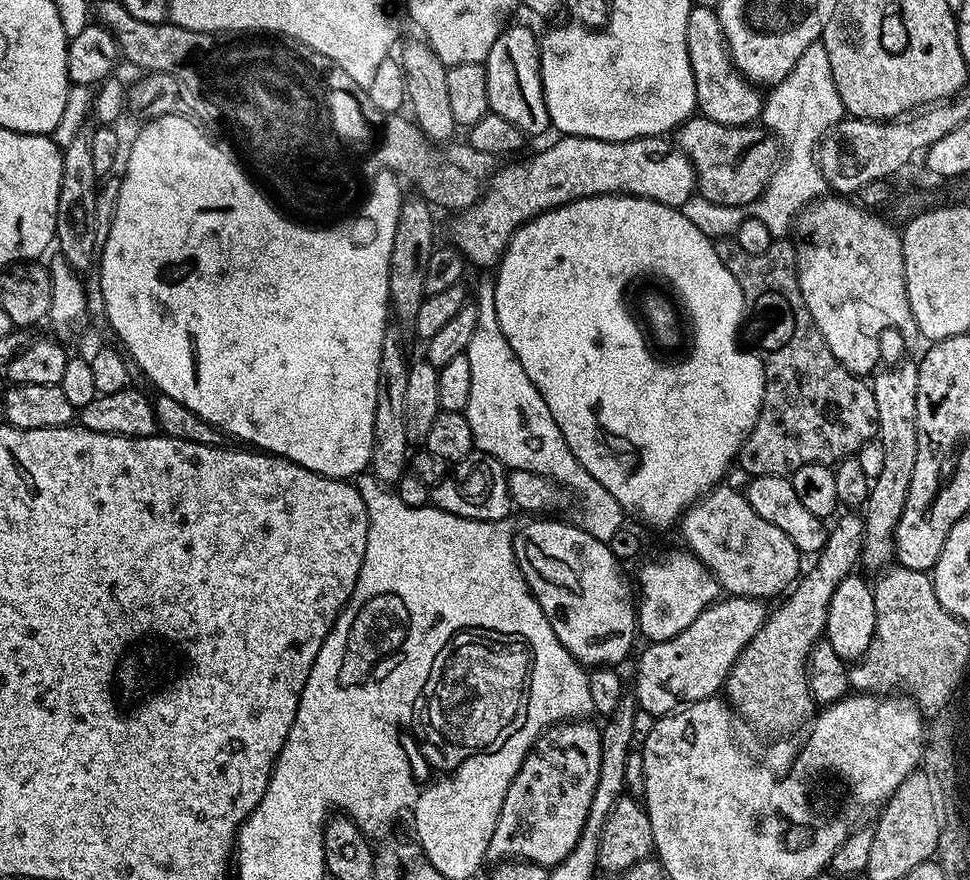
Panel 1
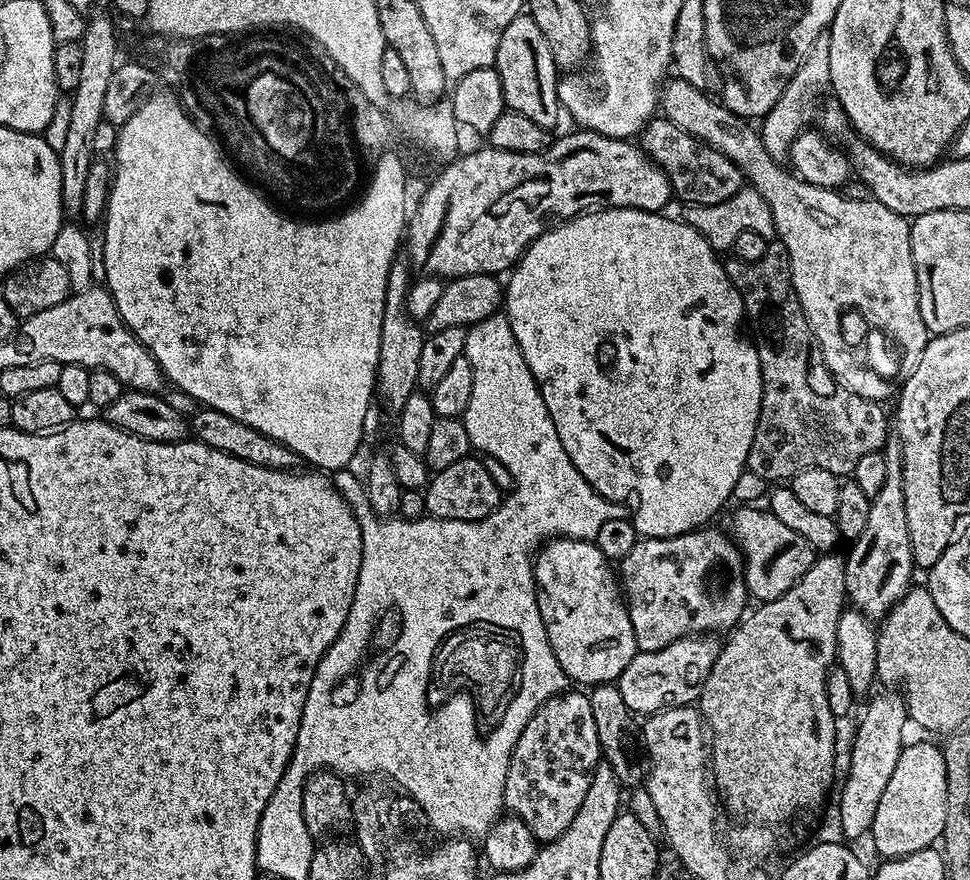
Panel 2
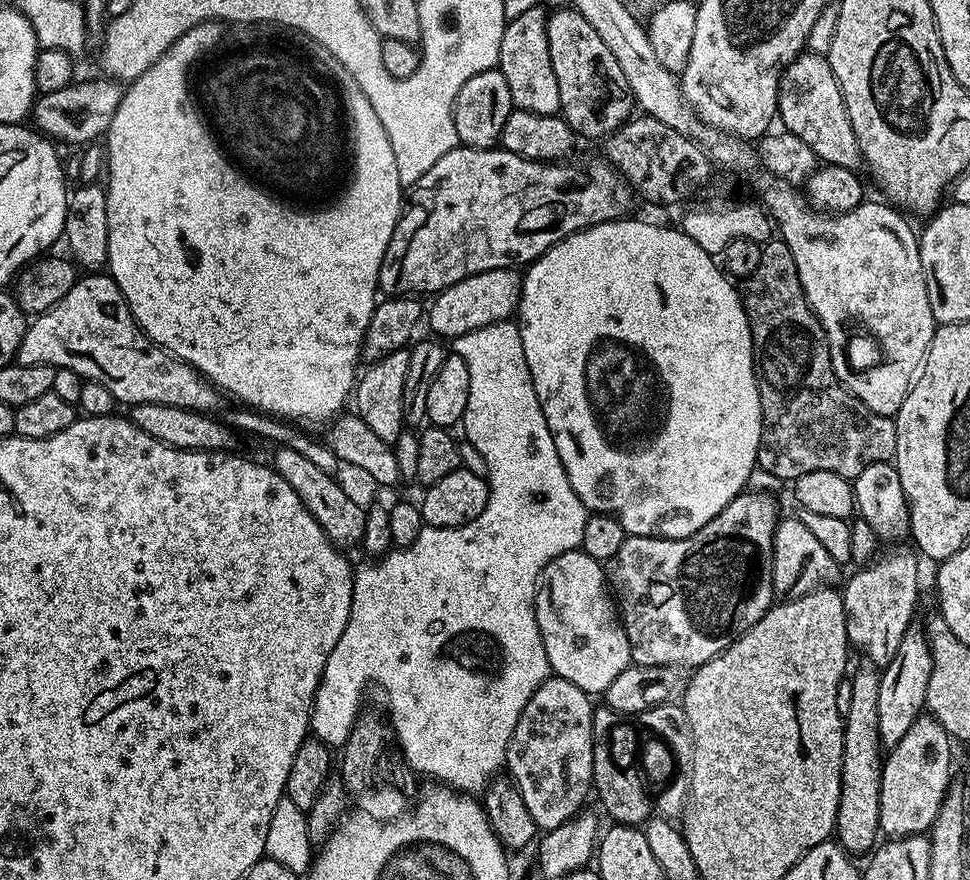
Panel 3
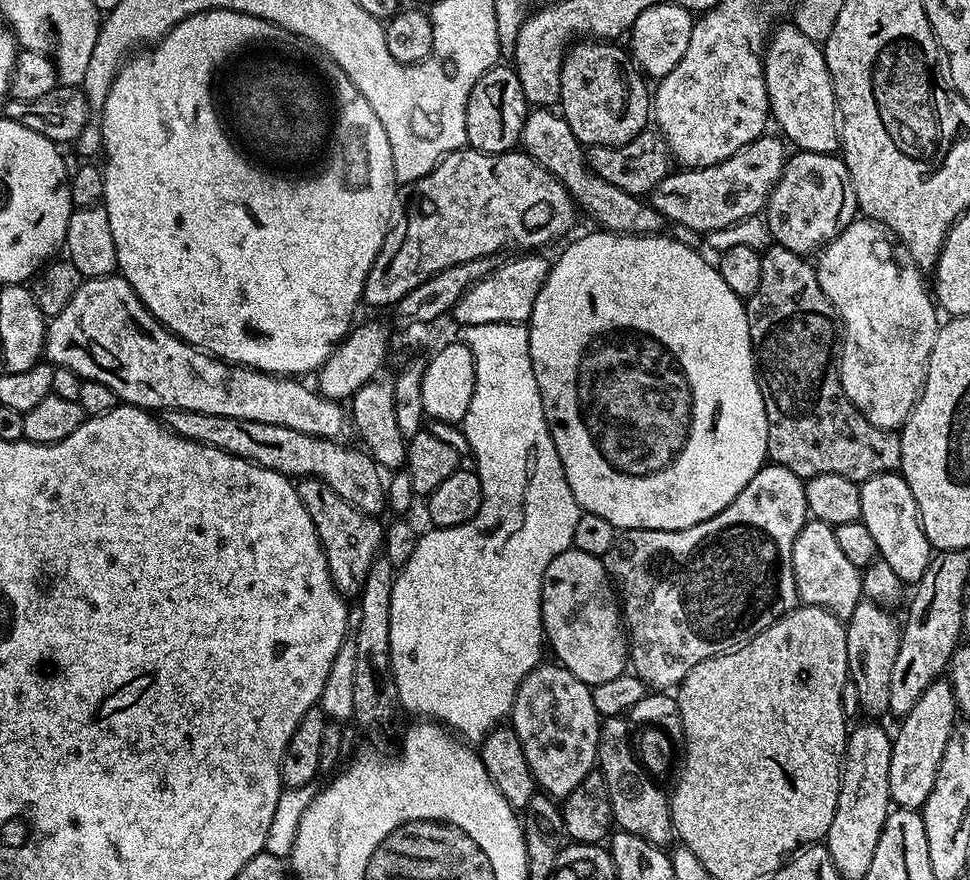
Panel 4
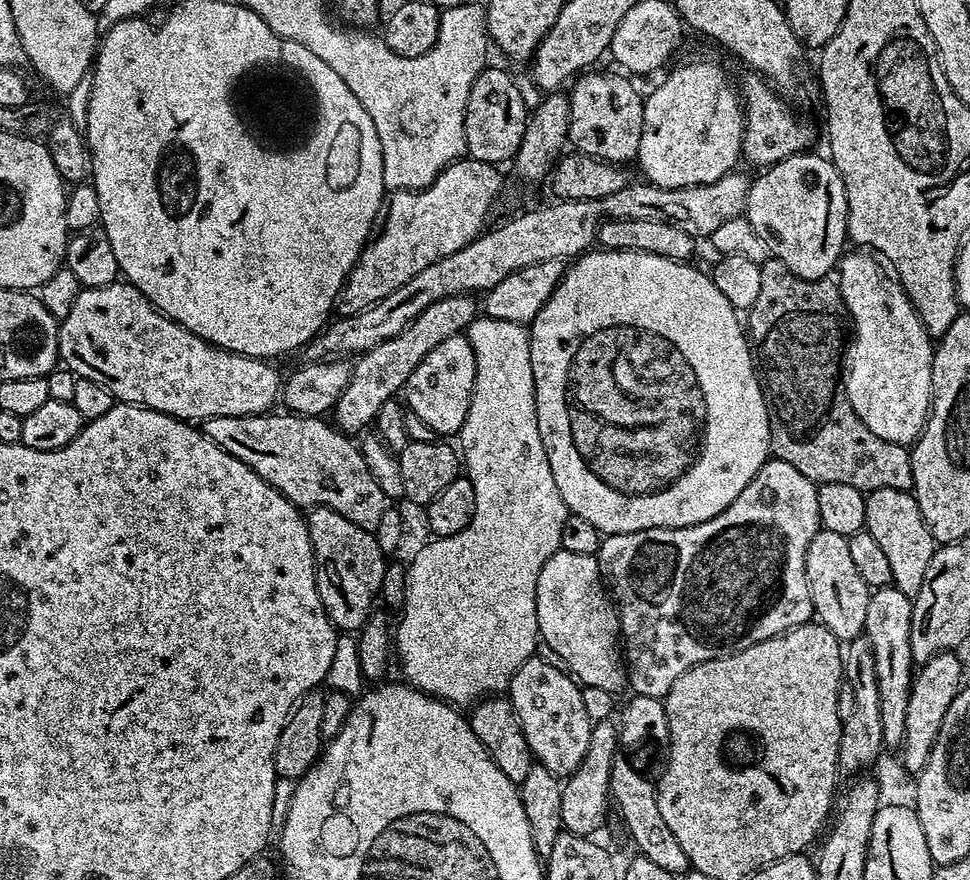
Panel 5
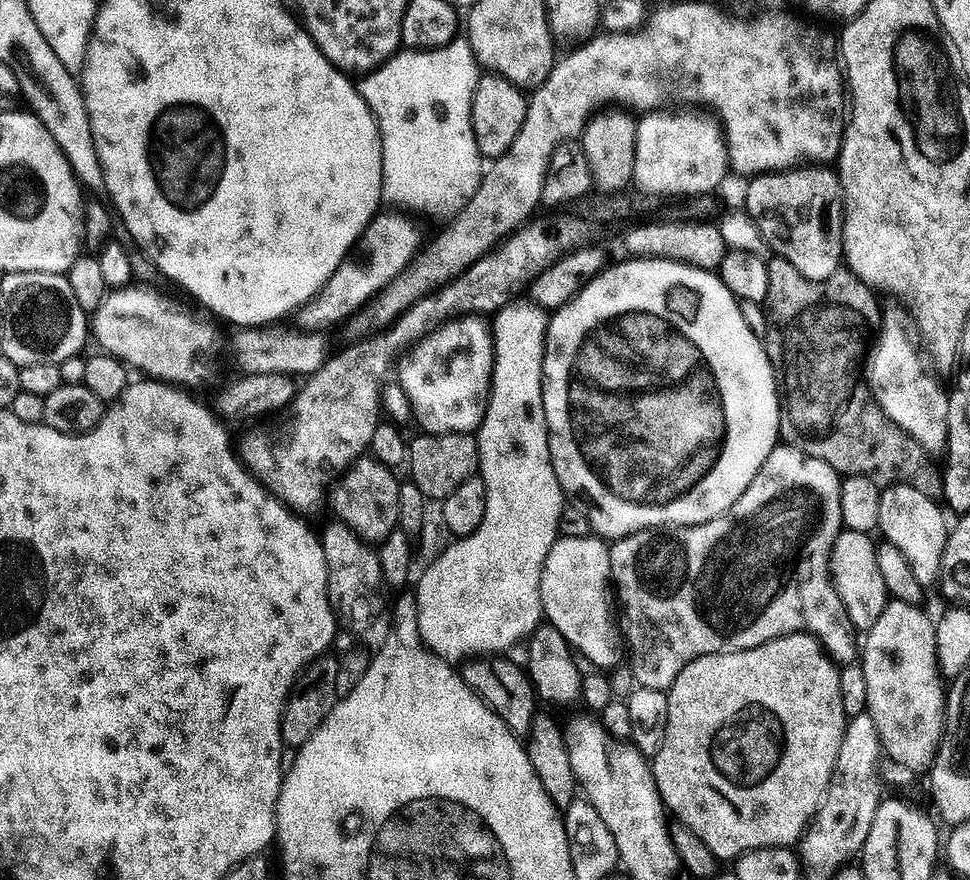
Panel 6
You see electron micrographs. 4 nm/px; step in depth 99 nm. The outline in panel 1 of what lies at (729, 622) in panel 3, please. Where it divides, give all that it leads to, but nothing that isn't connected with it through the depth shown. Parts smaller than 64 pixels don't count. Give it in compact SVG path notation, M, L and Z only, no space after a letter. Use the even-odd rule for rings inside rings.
M681 550L681 552L668 552L657 560L648 560L640 568L640 588L638 584L638 632L645 641L669 640L674 634L682 634L711 604L721 599L722 589L716 583L716 577L711 570L701 562L693 552Z

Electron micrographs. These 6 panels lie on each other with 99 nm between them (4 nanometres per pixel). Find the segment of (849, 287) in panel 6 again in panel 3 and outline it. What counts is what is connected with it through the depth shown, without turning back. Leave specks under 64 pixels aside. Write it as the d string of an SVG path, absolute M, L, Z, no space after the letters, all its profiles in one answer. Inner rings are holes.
M779 238L767 241L760 249L758 270L754 270L754 274L750 274L743 284L742 299L752 331L752 360L756 364L756 385L764 415L764 429L756 455L759 471L769 472L780 480L795 482L802 478L802 474L810 474L810 470L830 470L853 481L858 474L862 474L862 470L866 470L866 466L891 461L898 442L895 419L874 414L874 410L867 408L849 392L836 376L832 369L827 335L802 290L798 266L794 266L790 246Z

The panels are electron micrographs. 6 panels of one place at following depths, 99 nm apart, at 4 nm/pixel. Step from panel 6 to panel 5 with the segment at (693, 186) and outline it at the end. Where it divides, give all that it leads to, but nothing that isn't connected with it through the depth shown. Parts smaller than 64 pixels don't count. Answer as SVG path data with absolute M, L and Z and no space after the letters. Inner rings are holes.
M696 60L693 64L684 64L681 68L670 73L652 93L646 96L644 101L644 125L642 126L641 146L638 155L638 163L644 171L643 179L650 184L657 184L663 188L677 188L678 186L698 186L699 184L709 184L718 182L727 172L733 171L736 164L742 160L742 149L744 146L744 106L741 93L732 85L732 80L728 77L728 72L720 64L715 64L712 60Z

